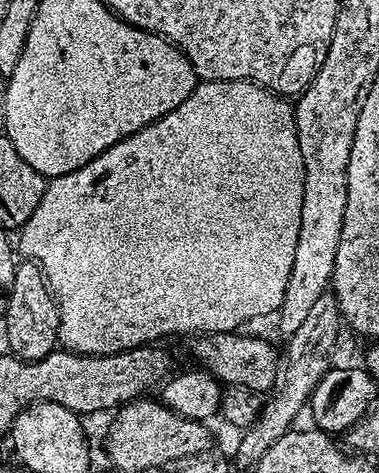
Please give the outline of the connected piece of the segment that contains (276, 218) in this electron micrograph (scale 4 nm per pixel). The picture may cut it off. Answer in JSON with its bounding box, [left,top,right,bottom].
[17,81,306,354]

